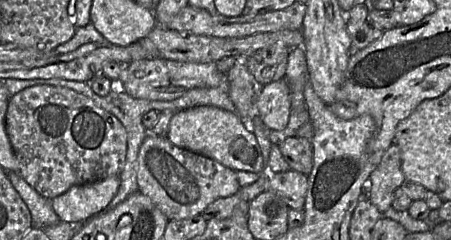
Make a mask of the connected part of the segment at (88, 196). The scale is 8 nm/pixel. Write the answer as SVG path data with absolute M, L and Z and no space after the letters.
M120 176L76 185L51 199L53 210L60 221L84 223L106 210L120 187Z

